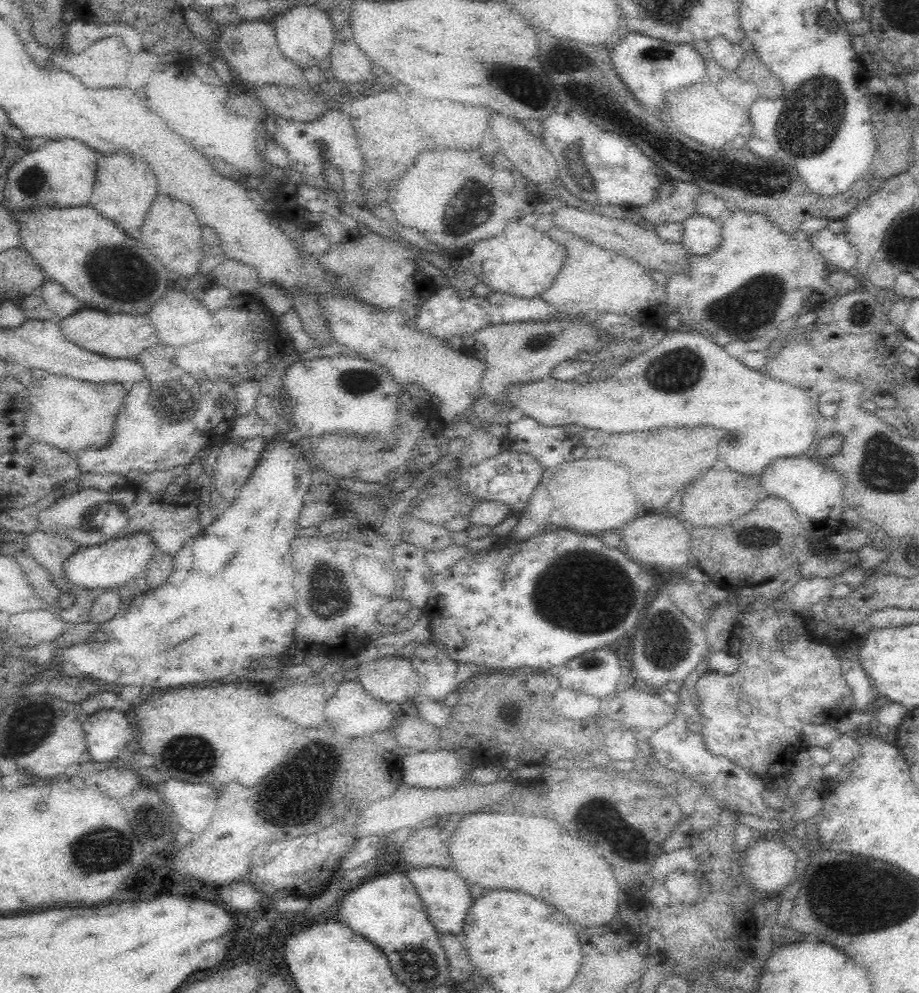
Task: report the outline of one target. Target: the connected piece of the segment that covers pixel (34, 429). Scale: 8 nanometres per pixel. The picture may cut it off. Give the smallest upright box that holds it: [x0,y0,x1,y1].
[24,374,126,454]

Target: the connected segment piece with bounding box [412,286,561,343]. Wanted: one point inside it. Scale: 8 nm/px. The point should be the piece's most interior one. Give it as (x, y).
(444, 315)

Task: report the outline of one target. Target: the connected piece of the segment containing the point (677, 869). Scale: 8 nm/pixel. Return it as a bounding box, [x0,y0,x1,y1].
[652,848,699,883]

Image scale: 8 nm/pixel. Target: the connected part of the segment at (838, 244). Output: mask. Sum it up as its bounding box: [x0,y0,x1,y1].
[810,230,858,272]

